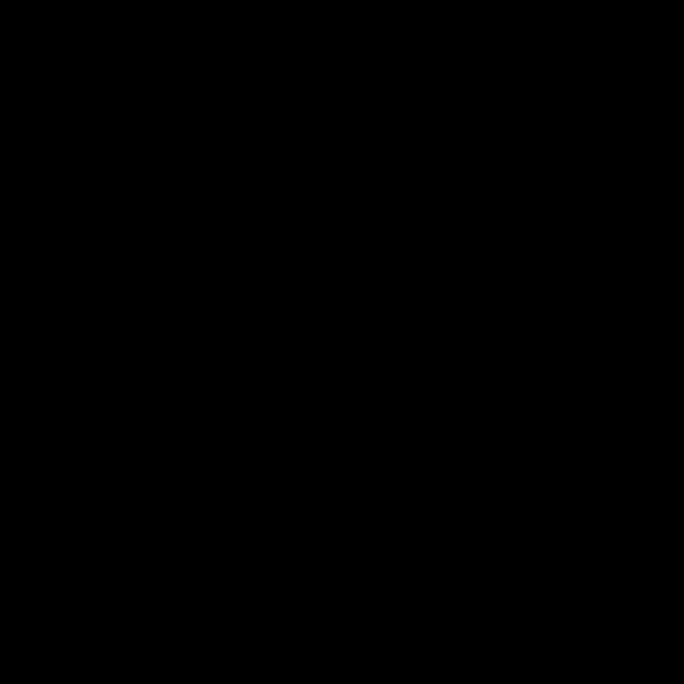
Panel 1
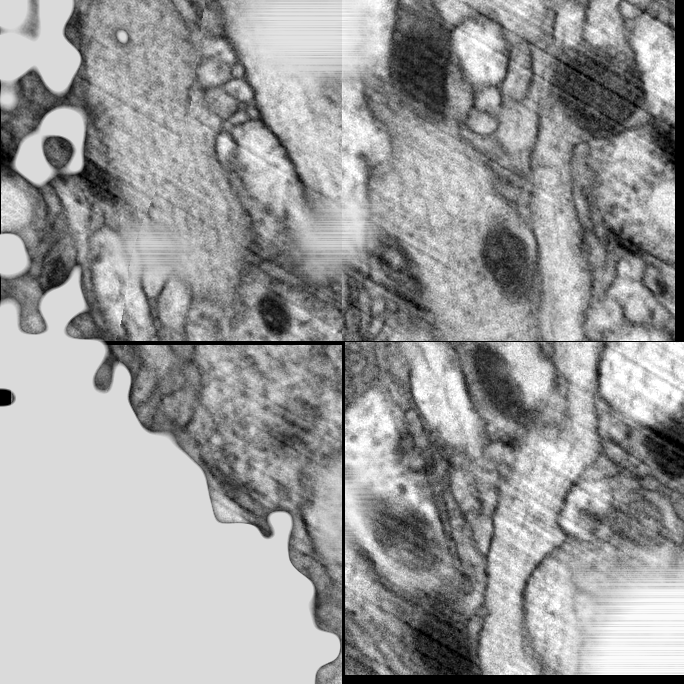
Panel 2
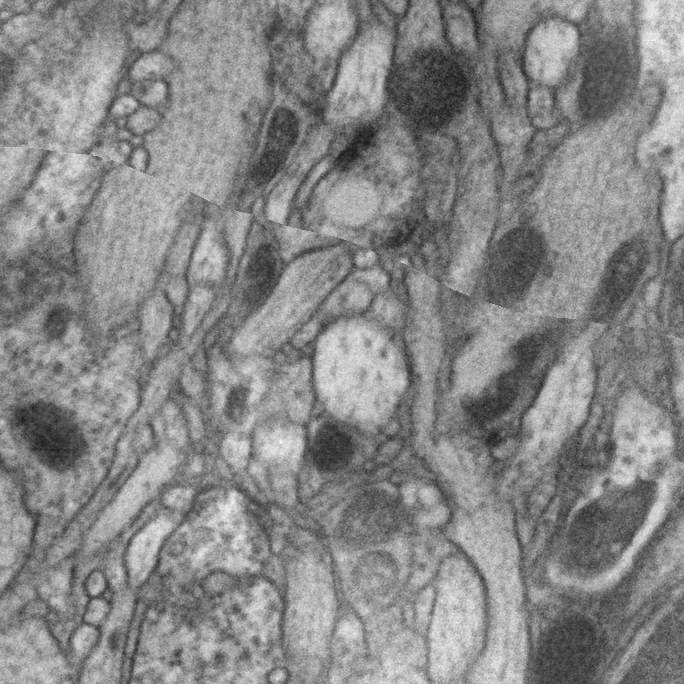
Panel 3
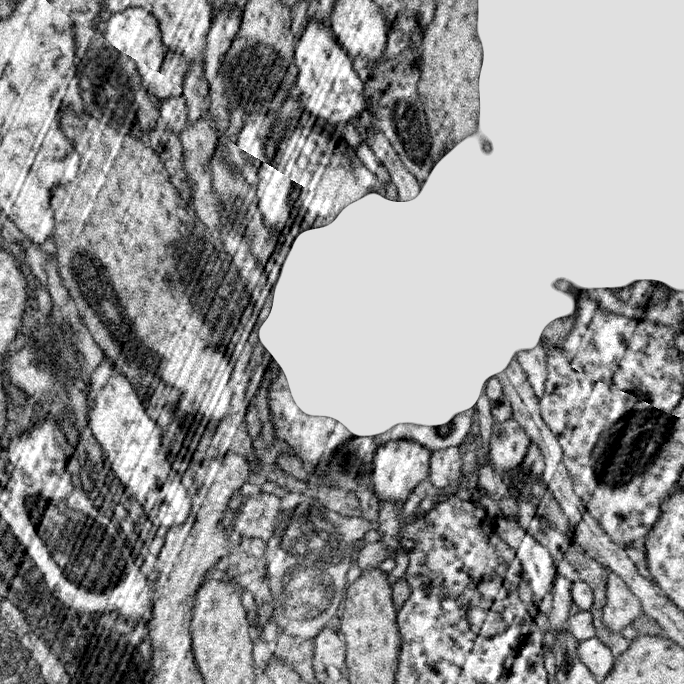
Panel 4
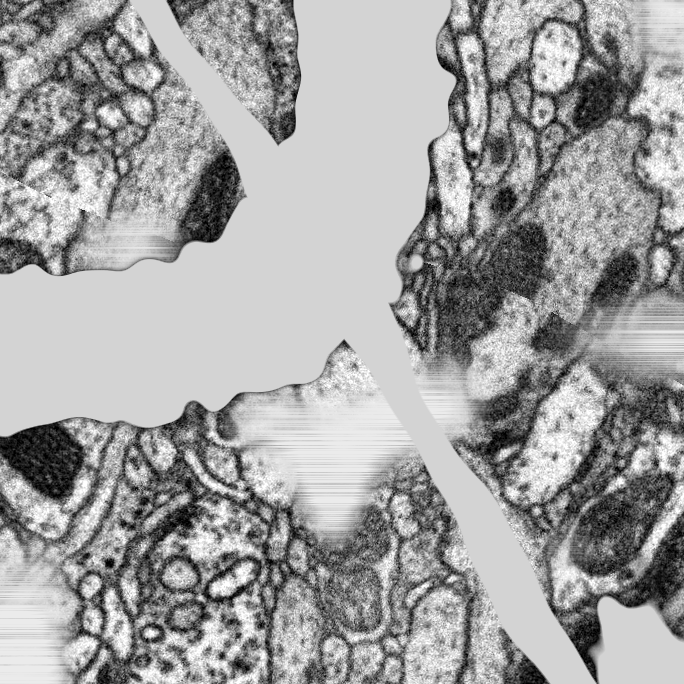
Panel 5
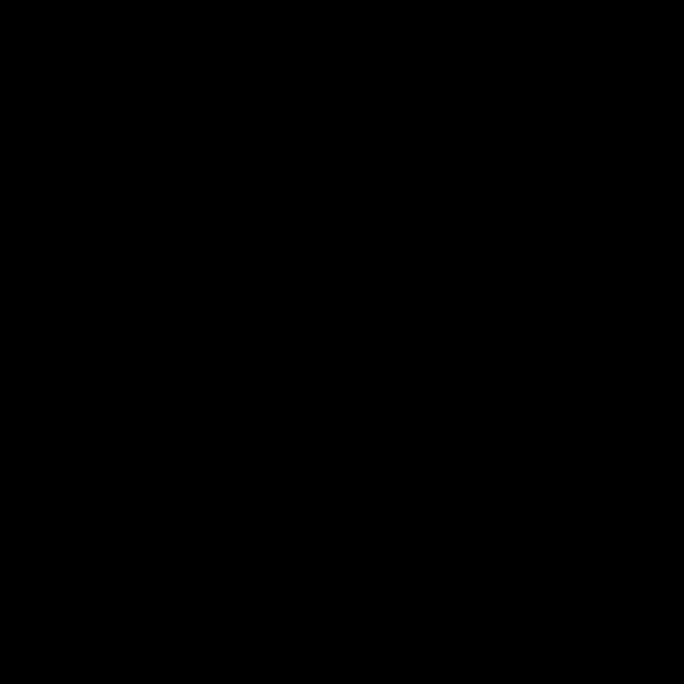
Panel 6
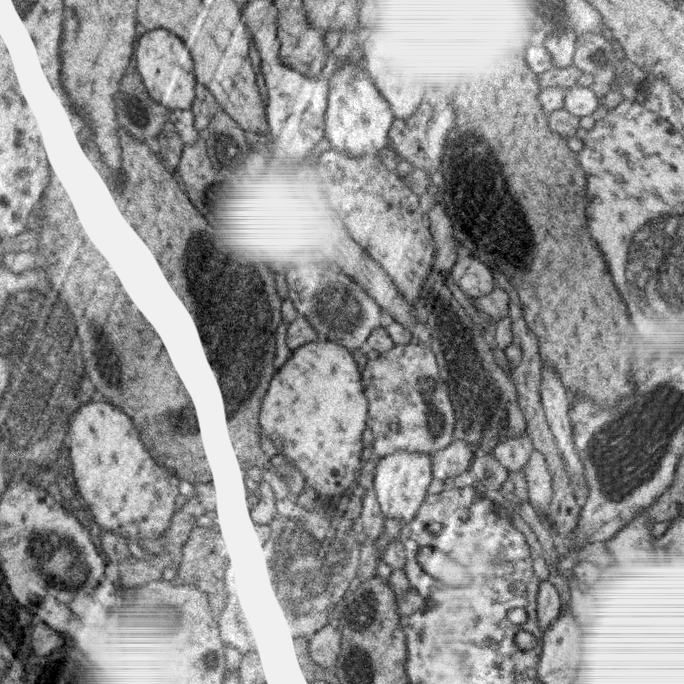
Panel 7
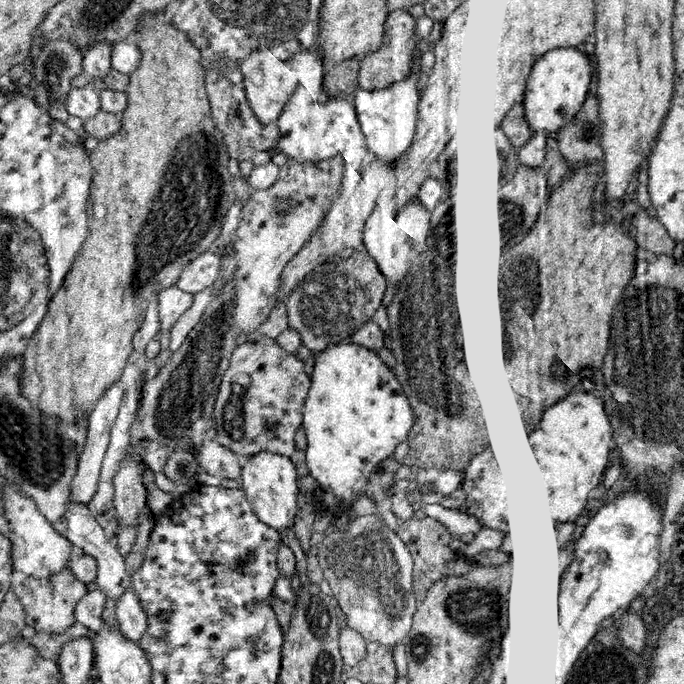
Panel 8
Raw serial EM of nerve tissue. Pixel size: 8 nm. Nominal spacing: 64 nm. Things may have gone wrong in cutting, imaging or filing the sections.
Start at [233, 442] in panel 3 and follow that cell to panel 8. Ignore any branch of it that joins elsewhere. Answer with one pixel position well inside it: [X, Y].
[214, 459]

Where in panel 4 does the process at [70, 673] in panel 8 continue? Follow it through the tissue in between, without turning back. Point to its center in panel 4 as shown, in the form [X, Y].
[595, 656]

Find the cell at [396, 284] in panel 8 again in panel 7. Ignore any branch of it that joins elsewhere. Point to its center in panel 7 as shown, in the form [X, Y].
[295, 105]

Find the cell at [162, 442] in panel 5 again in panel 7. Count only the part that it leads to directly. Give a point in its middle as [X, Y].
[512, 454]

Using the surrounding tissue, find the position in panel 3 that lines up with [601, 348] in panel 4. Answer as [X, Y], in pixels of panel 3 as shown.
[52, 353]

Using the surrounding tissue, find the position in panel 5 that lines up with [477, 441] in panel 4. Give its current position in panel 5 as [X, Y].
[191, 437]

